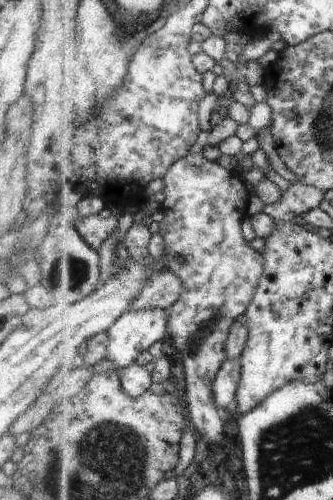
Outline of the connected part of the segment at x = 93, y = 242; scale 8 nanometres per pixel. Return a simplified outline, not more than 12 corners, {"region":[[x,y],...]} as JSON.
{"region":[[77,217],[82,237],[95,249],[117,231],[119,217]]}

